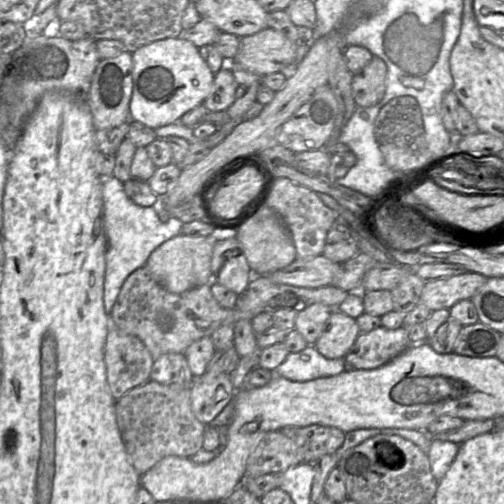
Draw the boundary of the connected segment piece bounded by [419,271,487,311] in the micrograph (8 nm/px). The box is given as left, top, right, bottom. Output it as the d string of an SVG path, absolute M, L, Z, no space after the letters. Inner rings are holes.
M467 271L449 278L426 281L419 303L431 311L450 309L460 300L471 299L486 280L479 273Z

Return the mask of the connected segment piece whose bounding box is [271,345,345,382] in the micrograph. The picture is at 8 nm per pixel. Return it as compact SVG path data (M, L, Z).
M308 345L300 352L290 353L273 371L274 375L290 381L306 382L317 378L336 376L344 372L343 358L327 359Z

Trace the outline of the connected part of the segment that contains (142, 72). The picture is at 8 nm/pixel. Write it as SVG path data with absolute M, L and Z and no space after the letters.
M166 38L139 47L132 53L133 91L130 119L156 129L177 122L188 111L203 104L211 92L215 74L192 42Z

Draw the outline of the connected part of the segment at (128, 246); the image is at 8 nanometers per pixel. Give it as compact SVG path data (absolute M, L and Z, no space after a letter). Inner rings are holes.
M114 176L102 178L103 227L107 239L105 255L103 302L107 315L126 278L136 269L145 266L150 254L165 241L179 235L183 222L171 217L163 222L159 219L154 206L143 207L129 199L124 190L124 183Z

